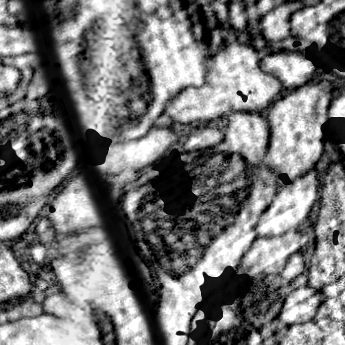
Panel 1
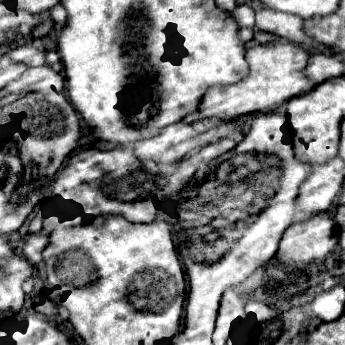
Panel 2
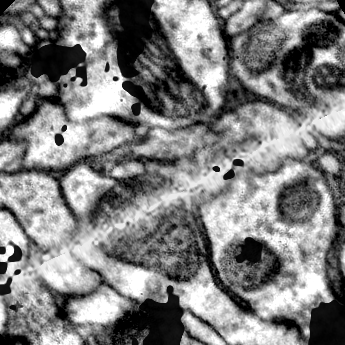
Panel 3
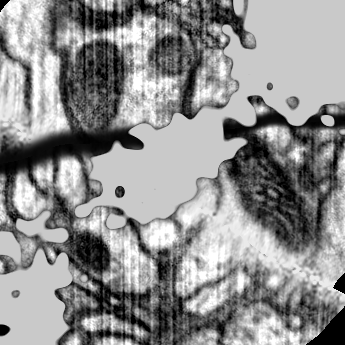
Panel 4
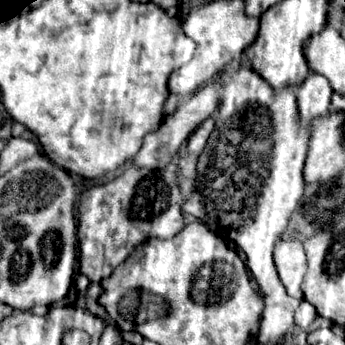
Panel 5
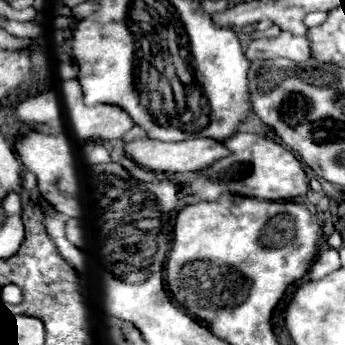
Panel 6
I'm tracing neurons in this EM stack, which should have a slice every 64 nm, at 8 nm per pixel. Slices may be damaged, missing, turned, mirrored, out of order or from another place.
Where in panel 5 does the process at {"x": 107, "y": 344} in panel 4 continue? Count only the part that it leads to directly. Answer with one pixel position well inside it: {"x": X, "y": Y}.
{"x": 327, "y": 52}

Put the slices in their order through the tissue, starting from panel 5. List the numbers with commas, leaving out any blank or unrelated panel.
5, 2, 3, 1, 6, 4

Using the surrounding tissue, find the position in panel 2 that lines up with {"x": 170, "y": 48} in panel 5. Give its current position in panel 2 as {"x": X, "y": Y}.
{"x": 231, "y": 63}

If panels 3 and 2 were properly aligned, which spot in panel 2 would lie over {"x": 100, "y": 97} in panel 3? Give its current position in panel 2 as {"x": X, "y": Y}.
{"x": 201, "y": 70}

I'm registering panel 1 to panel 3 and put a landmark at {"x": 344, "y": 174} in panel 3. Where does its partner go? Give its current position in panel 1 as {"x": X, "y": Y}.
{"x": 36, "y": 269}

